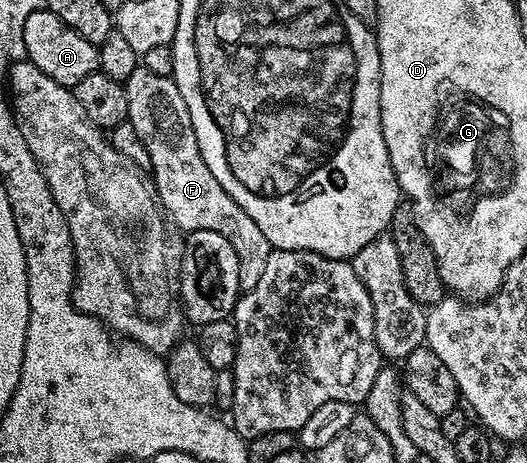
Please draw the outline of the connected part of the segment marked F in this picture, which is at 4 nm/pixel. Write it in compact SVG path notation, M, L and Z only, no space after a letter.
M139 64L124 85L128 96L128 121L132 128L136 128L140 144L148 148L148 170L169 221L183 232L220 232L220 236L232 244L238 257L241 289L248 291L256 288L268 265L271 244L264 232L260 232L256 220L252 220L252 216L248 216L248 212L244 212L244 208L240 208L240 204L236 204L236 200L232 200L232 196L220 188L220 180L216 180L208 164L204 164L200 144L196 144L196 132L192 128L188 104L184 104L184 96L180 96L180 88L174 83L173 77L157 75Z

